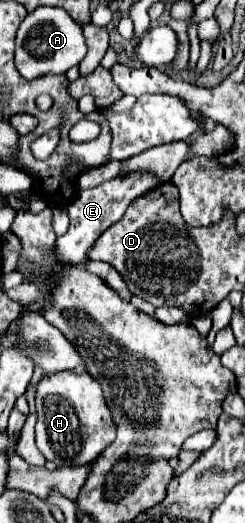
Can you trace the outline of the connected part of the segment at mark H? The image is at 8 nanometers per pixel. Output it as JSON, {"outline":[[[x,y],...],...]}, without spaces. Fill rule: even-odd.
{"outline":[[[53,373],[43,375],[37,385],[37,449],[47,461],[61,465],[85,465],[95,461],[115,439],[115,423],[105,405],[101,385],[89,373]]]}

